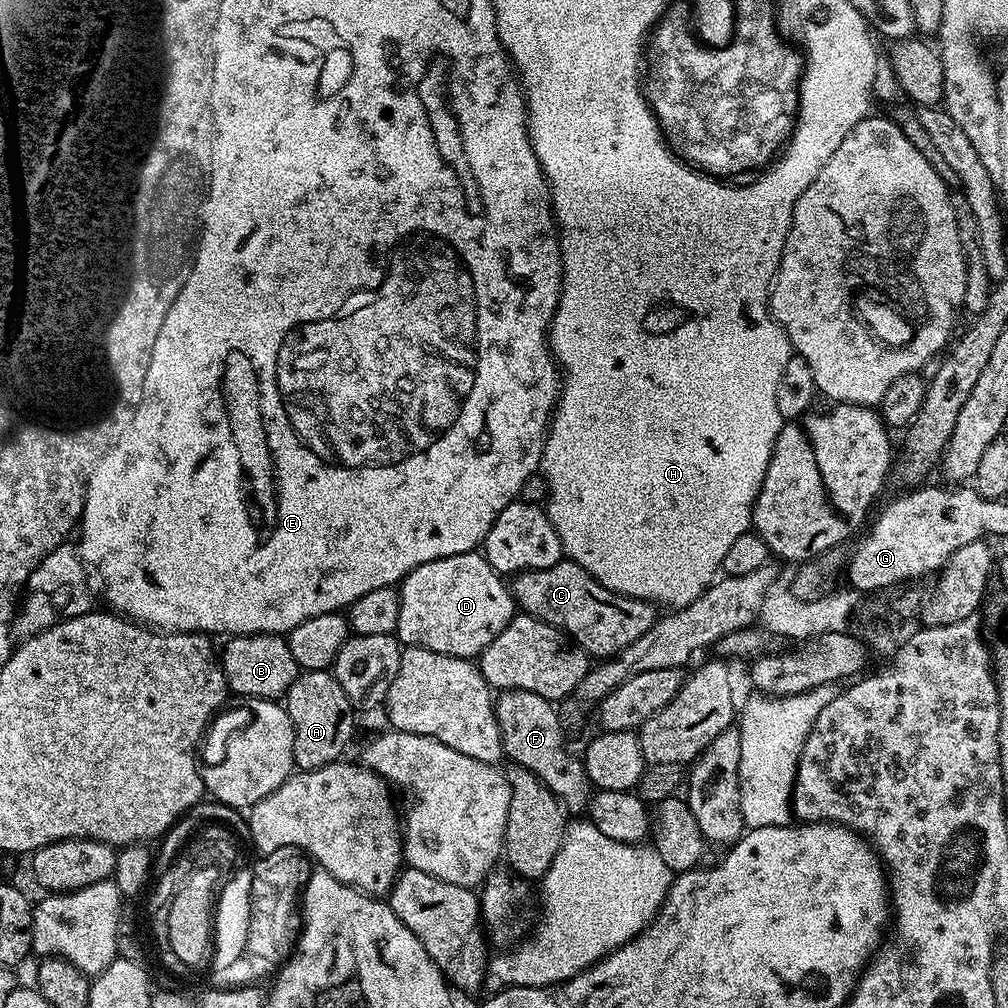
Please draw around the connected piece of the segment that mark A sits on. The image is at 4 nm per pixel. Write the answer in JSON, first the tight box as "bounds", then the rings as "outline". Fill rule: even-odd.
{"bounds":[282,671,356,772],"outline":[[[301,671],[282,697],[294,726],[294,765],[299,771],[309,772],[327,764],[335,764],[348,748],[352,731],[356,728],[354,705],[346,698],[346,690],[338,686],[331,671]]]}

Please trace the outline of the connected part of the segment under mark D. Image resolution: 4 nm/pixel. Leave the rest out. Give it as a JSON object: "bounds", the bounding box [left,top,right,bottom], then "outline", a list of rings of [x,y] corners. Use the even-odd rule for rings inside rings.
{"bounds":[394,551,517,657],"outline":[[[479,551],[454,554],[418,566],[398,585],[400,605],[394,633],[396,639],[401,645],[410,648],[429,648],[447,656],[479,657],[484,648],[490,646],[490,642],[494,642],[498,634],[502,634],[502,630],[512,621],[517,611],[509,585],[500,580],[503,580],[501,573],[493,570]]]}

